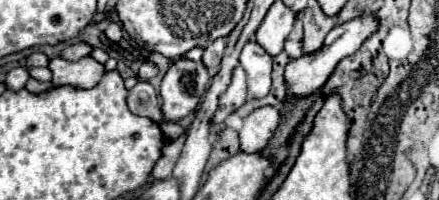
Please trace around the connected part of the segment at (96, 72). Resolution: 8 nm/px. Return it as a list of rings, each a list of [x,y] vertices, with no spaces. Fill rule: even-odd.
[[[50,58],[48,68],[52,70],[52,86],[74,86],[74,88],[94,88],[104,76],[104,66],[92,58],[82,58],[70,62],[64,58]]]

